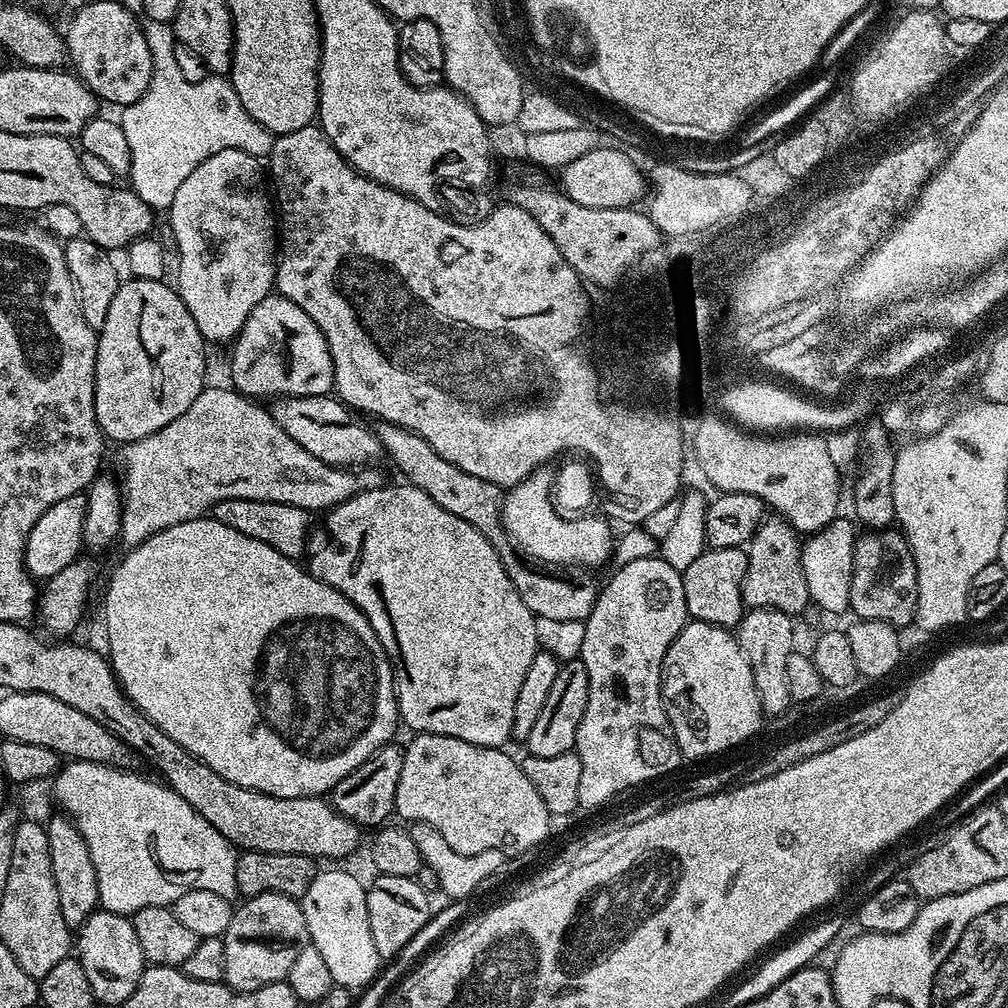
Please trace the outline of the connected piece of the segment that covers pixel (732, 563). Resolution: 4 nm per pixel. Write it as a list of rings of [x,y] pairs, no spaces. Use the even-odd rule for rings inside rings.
[[[738,547],[708,548],[691,566],[686,566],[682,575],[689,617],[719,628],[735,629],[746,611],[740,587],[747,565],[747,551],[743,547]]]

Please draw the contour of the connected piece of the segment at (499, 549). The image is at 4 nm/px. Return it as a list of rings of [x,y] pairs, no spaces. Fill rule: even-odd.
[[[385,420],[379,421],[374,428],[376,437],[380,440],[380,447],[385,457],[392,459],[392,464],[401,472],[403,479],[412,484],[418,490],[430,494],[442,510],[450,510],[454,518],[462,518],[462,522],[470,522],[490,546],[498,554],[510,582],[518,590],[522,602],[532,611],[535,617],[558,619],[559,621],[574,622],[575,620],[587,620],[592,613],[592,607],[596,605],[598,595],[598,583],[591,571],[573,570],[568,566],[536,566],[536,569],[527,568],[525,557],[518,554],[512,543],[512,537],[504,529],[500,521],[500,509],[502,507],[502,490],[497,484],[486,482],[482,478],[474,478],[474,474],[466,474],[458,466],[446,462],[418,434],[414,434]]]

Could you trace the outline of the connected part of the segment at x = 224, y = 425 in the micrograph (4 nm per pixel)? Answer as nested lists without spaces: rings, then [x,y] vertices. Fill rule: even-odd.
[[[208,386],[198,394],[198,398],[194,398],[194,402],[190,402],[190,410],[186,410],[186,414],[174,418],[174,422],[170,422],[170,426],[162,426],[162,430],[158,430],[141,440],[133,440],[125,443],[121,447],[124,449],[120,452],[120,472],[124,475],[124,480],[122,479],[122,499],[120,501],[119,543],[121,545],[125,544],[125,549],[131,550],[138,547],[143,540],[150,538],[155,532],[161,532],[170,526],[178,526],[182,522],[201,519],[211,509],[212,505],[222,502],[226,498],[282,502],[283,504],[307,508],[309,510],[315,510],[315,508],[331,510],[336,505],[349,500],[350,497],[357,496],[365,488],[381,487],[382,480],[380,480],[379,474],[375,472],[377,470],[375,467],[364,466],[359,471],[347,468],[335,468],[318,458],[314,458],[310,454],[306,454],[306,450],[302,450],[302,446],[298,446],[298,442],[294,442],[294,438],[290,438],[290,434],[286,434],[286,430],[282,430],[282,426],[278,426],[278,422],[274,422],[271,411],[267,407],[259,408],[256,404],[259,403],[253,402],[247,396],[241,396],[239,392],[233,390],[231,387],[212,388],[212,386]]]

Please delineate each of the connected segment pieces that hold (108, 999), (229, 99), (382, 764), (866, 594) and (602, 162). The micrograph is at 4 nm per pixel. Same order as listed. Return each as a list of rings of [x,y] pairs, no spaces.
[[[97,910],[81,924],[74,940],[74,948],[82,970],[86,970],[86,979],[90,981],[90,990],[94,990],[97,1001],[101,1005],[119,1006],[134,994],[138,982],[142,978],[146,961],[142,954],[142,946],[138,942],[138,934],[134,934],[131,919],[113,912]]]
[[[148,20],[143,25],[146,46],[150,46],[152,77],[146,94],[138,102],[127,105],[118,116],[118,123],[126,134],[130,146],[130,170],[127,179],[133,192],[153,210],[167,210],[178,194],[178,186],[210,154],[233,148],[257,158],[267,157],[272,148],[273,133],[268,132],[238,102],[231,79],[215,74],[205,80],[187,80],[176,61],[177,41],[171,23]]]
[[[396,742],[384,744],[358,770],[350,770],[342,782],[332,787],[330,803],[336,811],[341,812],[347,820],[353,820],[355,824],[372,830],[383,825],[384,820],[390,817],[396,810],[396,795],[398,794],[398,777],[402,774],[402,758],[404,748],[396,745]]]
[[[868,530],[857,539],[853,550],[853,574],[850,578],[849,609],[853,617],[886,622],[899,630],[916,618],[918,582],[916,563],[903,531]]]
[[[601,146],[590,150],[590,154],[582,154],[582,158],[577,158],[575,162],[570,162],[570,166],[566,166],[559,173],[559,187],[574,202],[578,202],[578,206],[590,206],[591,208],[630,208],[640,203],[646,196],[646,176],[640,173],[640,168],[627,156],[619,147],[607,148]]]

